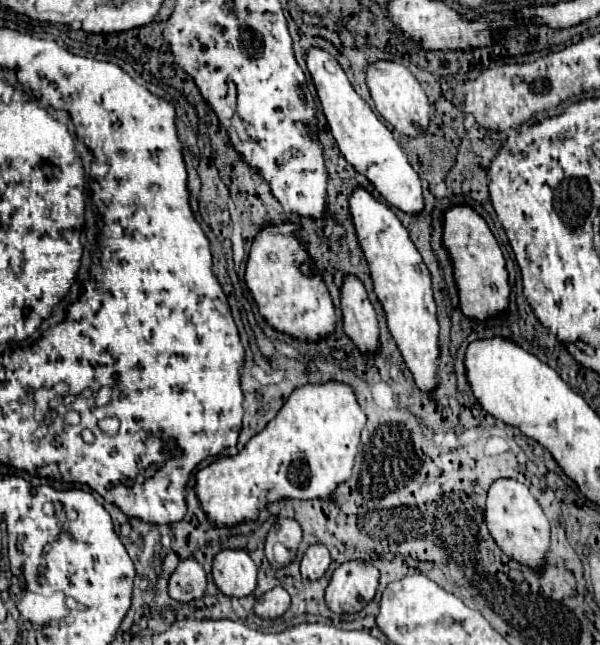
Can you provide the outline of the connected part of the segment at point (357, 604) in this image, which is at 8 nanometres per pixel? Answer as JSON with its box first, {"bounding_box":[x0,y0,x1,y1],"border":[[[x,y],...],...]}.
{"bounding_box":[325,561,380,613],"border":[[[349,561],[335,569],[325,591],[327,607],[333,613],[359,613],[373,601],[380,572],[365,561]]]}

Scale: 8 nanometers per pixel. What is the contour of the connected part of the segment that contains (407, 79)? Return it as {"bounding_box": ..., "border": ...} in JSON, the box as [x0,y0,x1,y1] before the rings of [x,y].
{"bounding_box":[367,61,429,137],"border":[[[377,61],[367,67],[367,85],[373,97],[373,103],[381,117],[391,123],[399,133],[407,137],[421,137],[429,129],[429,101],[419,85],[419,81],[411,75],[411,71],[393,61]]]}

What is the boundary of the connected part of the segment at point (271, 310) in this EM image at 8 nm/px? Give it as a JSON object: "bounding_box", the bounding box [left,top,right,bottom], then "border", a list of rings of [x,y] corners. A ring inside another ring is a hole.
{"bounding_box":[245,223,337,343],"border":[[[283,223],[283,227],[271,227],[271,231],[259,231],[249,251],[245,285],[255,299],[259,313],[273,329],[299,341],[317,343],[335,331],[337,315],[325,281],[319,275],[303,275],[299,271],[299,265],[309,257],[305,247],[297,241],[295,231],[297,225],[289,223]]]}

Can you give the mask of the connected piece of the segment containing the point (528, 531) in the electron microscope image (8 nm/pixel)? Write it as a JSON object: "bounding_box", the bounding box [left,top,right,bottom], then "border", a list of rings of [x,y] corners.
{"bounding_box":[485,479,549,573],"border":[[[497,479],[487,495],[485,519],[491,537],[505,555],[535,573],[541,573],[545,569],[545,559],[549,551],[549,519],[523,483],[515,479]]]}

